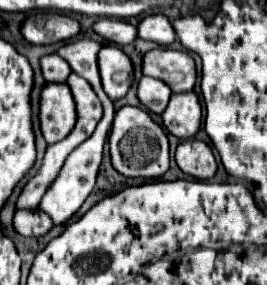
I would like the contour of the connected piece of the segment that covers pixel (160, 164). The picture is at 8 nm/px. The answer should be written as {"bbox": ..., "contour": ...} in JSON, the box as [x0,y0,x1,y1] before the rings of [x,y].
{"bbox":[109,106,169,178],"contour":[[[123,106],[115,112],[113,130],[109,136],[111,162],[123,176],[159,178],[169,170],[169,140],[163,128],[143,110],[135,106]]]}

